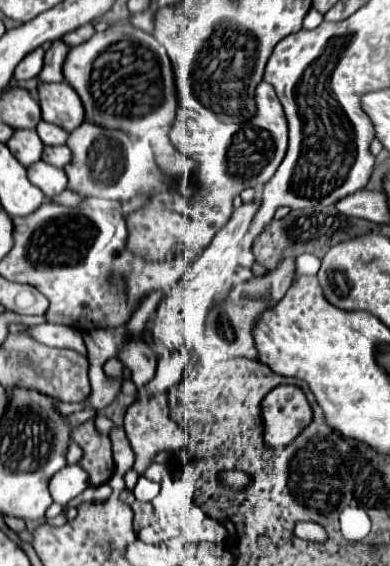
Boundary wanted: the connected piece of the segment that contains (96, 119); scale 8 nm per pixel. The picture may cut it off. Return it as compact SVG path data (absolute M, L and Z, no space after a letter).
M129 23L111 25L107 31L95 33L89 41L71 47L63 63L63 77L81 97L85 119L93 125L103 125L103 129L123 129L125 133L131 133L131 137L141 137L151 127L171 125L177 117L179 89L165 47L151 33L145 33Z

